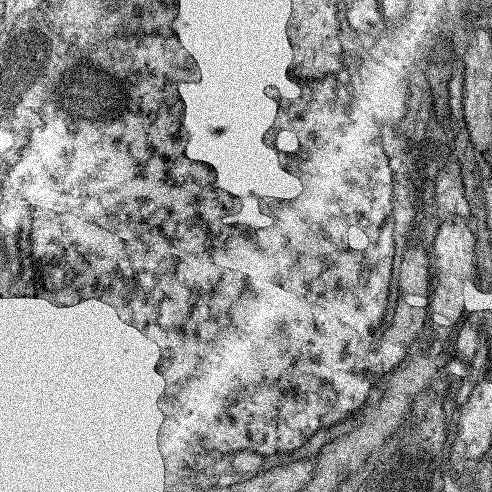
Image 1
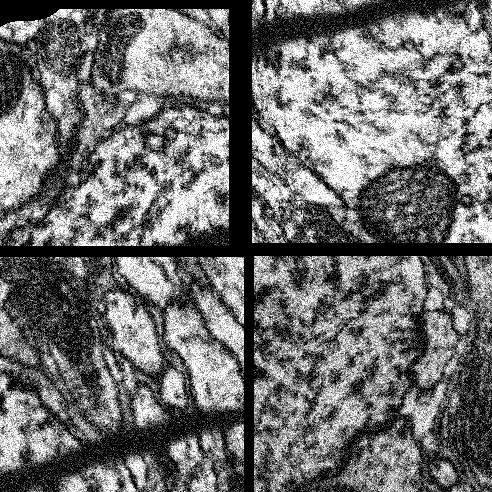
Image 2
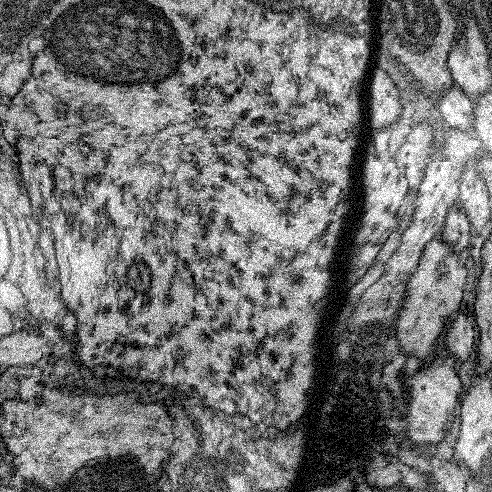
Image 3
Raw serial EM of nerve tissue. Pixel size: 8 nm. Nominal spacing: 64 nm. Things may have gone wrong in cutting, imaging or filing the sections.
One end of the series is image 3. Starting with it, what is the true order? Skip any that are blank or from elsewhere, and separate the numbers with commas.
3, 2, 1

